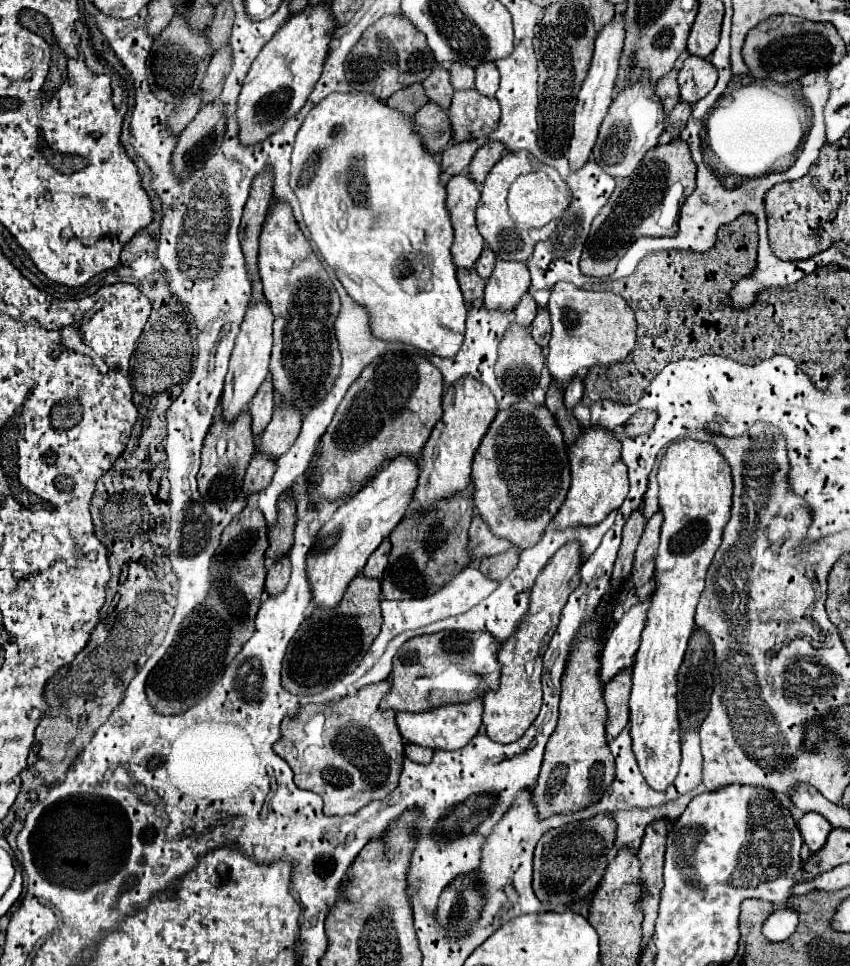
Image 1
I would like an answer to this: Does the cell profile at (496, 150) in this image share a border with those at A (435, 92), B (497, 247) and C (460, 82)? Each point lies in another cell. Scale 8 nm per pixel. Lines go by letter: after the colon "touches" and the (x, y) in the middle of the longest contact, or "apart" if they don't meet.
A: apart
B: touches (492, 167)
C: apart

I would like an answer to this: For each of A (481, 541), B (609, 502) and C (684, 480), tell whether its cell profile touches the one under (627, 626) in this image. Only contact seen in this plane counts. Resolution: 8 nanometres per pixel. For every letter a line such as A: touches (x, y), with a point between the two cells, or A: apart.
A: apart
B: apart
C: touches (641, 633)

